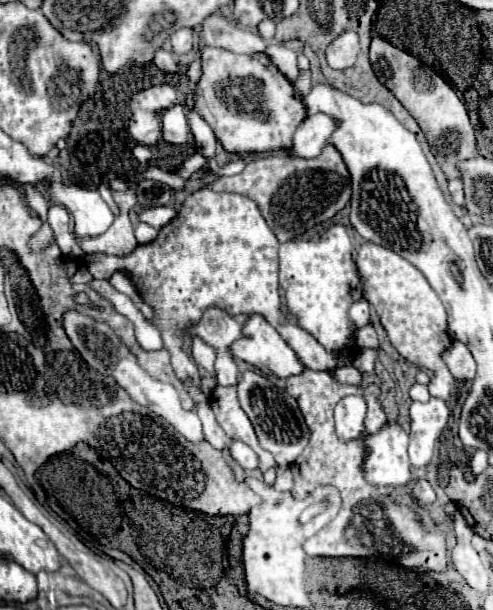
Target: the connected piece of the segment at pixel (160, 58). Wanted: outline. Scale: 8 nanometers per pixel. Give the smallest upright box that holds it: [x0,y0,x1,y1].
[154,48,178,74]

